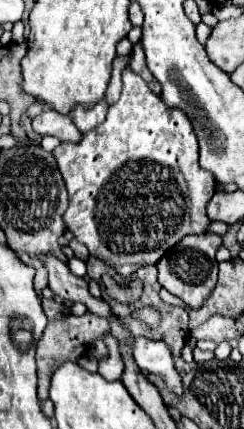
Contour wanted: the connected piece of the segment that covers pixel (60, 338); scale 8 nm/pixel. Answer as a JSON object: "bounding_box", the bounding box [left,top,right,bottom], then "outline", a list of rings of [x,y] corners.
{"bounding_box":[36,312,108,400],"outline":[[[86,312],[82,316],[68,316],[62,322],[50,322],[42,334],[42,338],[38,340],[38,350],[36,350],[36,362],[38,362],[38,398],[40,400],[48,400],[48,388],[50,388],[50,378],[52,378],[52,370],[56,370],[56,366],[60,362],[78,362],[84,354],[88,354],[90,344],[98,338],[102,338],[104,334],[108,334],[108,320]]]}

